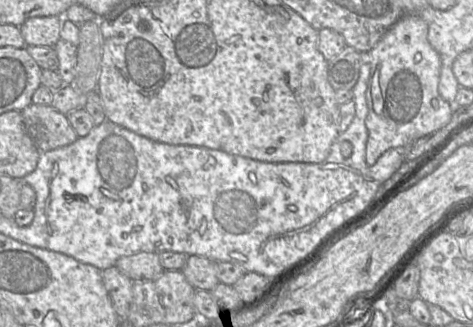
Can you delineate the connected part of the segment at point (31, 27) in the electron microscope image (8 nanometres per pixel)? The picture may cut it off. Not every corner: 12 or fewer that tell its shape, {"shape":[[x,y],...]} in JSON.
{"shape":[[34,17],[20,28],[26,46],[54,47],[62,17]]}

